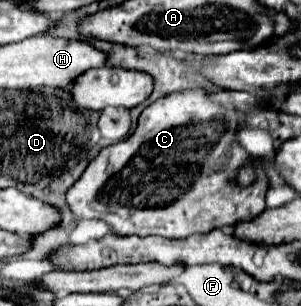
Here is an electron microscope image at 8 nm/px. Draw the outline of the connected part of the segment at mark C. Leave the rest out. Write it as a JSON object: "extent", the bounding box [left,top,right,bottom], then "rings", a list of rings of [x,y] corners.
{"extent":[66,89,266,239],"rings":[[[190,89],[170,93],[148,105],[128,139],[104,147],[96,159],[88,163],[80,179],[66,191],[66,205],[74,219],[104,221],[114,235],[160,235],[166,239],[186,239],[194,233],[210,233],[212,229],[254,219],[266,209],[266,183],[254,187],[230,187],[226,179],[250,159],[250,155],[236,143],[236,125],[240,113],[234,107],[210,103],[204,89]]]}

